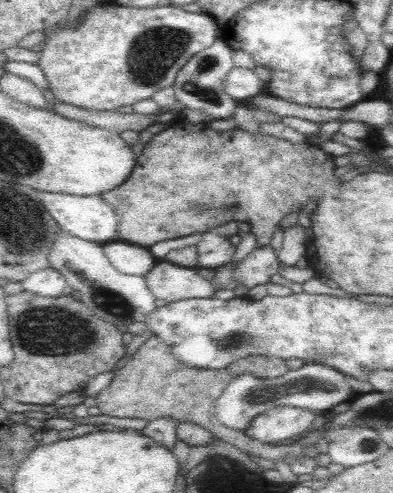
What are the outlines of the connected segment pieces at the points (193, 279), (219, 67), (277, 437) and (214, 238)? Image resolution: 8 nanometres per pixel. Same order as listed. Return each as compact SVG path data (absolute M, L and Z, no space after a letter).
M157 260L156 264L144 276L148 290L160 300L176 302L184 299L208 298L213 295L211 281L204 279L196 272L196 268L186 268L177 264Z
M219 36L212 46L190 58L178 72L175 82L172 84L176 101L185 104L188 109L198 110L208 115L217 122L233 120L238 102L224 93L224 80L234 68L232 52L232 47L228 46L223 37Z
M290 405L277 406L252 418L244 433L256 441L270 444L306 433L314 418L316 413L311 410Z
M212 230L201 233L200 240L196 244L196 251L198 251L196 268L213 269L230 263L236 252L236 246L230 243L228 237L220 236Z

